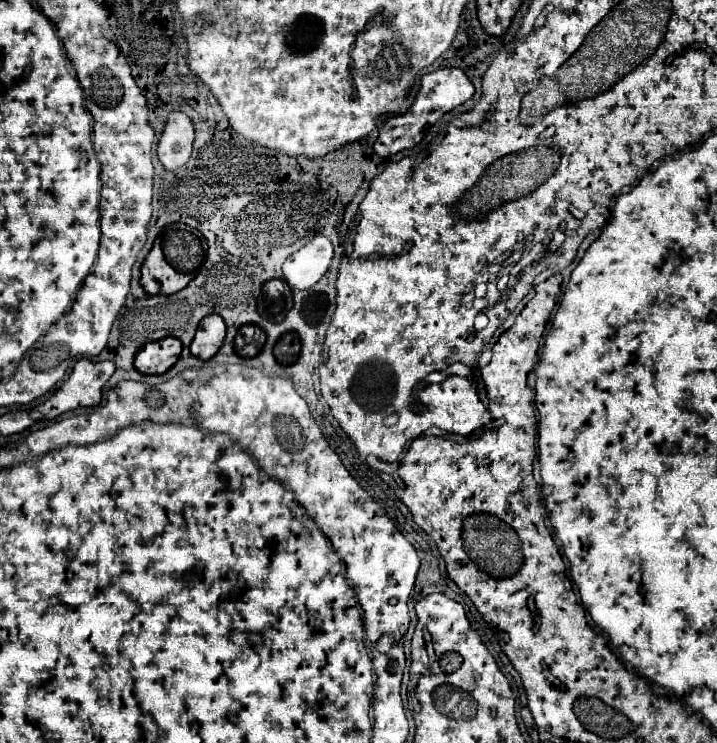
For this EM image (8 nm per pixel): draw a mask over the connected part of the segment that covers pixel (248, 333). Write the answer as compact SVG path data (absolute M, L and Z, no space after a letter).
M245 324L239 334L237 334L237 344L235 344L235 350L239 356L243 358L251 358L251 356L257 356L263 346L265 346L265 332L255 326L255 324Z

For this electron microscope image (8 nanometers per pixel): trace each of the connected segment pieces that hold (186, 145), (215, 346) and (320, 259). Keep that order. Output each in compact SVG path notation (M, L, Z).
M171 112L157 146L157 156L161 164L171 172L187 164L193 148L193 138L195 130L191 120L181 112Z
M209 314L199 322L197 334L191 342L191 354L201 360L211 360L225 340L225 322L219 314Z
M315 236L301 250L291 254L283 264L283 278L291 288L307 290L315 286L327 272L333 258L333 246L329 238Z

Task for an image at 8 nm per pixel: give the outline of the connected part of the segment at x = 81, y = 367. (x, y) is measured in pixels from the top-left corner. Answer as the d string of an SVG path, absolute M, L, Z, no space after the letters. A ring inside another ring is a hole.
M81 358L63 386L49 400L39 404L37 410L43 414L43 418L57 418L59 414L75 408L97 406L101 402L101 388L113 372L115 364L109 360L91 362Z

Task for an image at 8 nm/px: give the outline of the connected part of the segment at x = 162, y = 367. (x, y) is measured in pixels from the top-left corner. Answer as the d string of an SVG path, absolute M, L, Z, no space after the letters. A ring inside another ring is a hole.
M161 338L157 342L151 342L139 350L135 356L135 368L141 374L165 374L181 354L181 342L177 338Z

